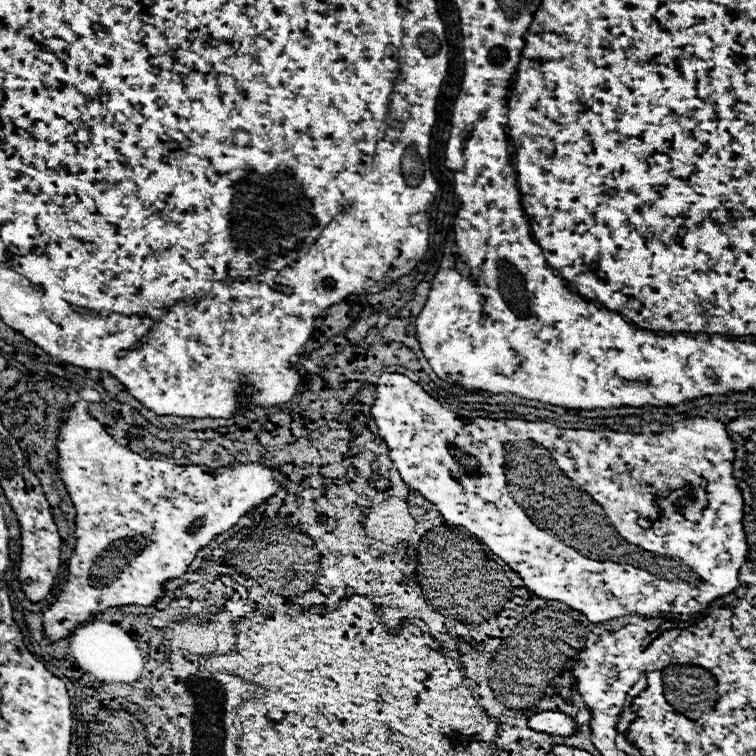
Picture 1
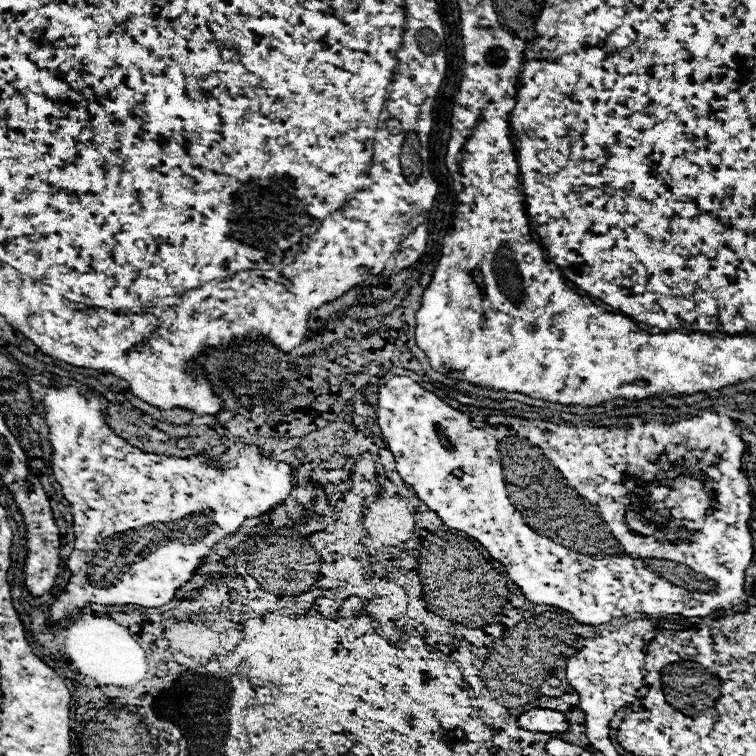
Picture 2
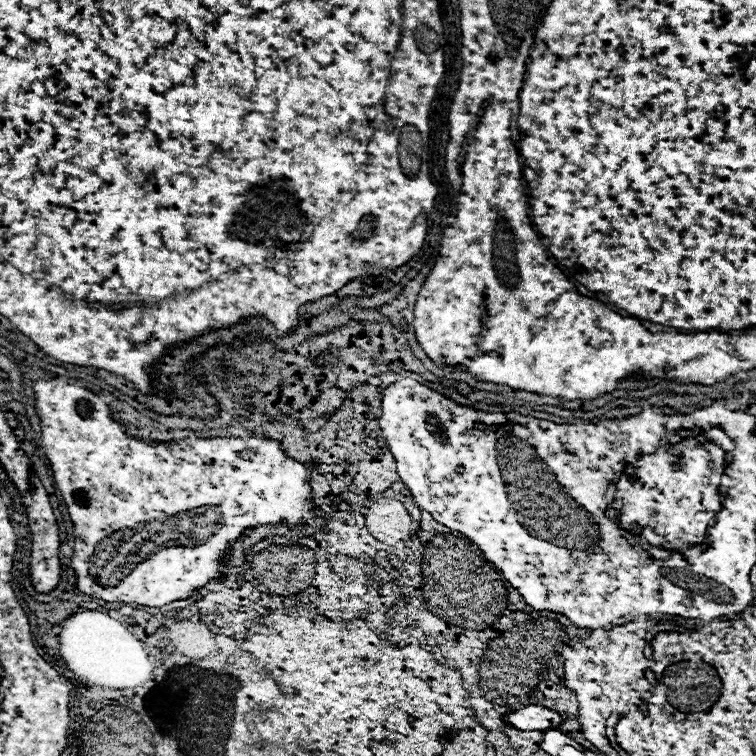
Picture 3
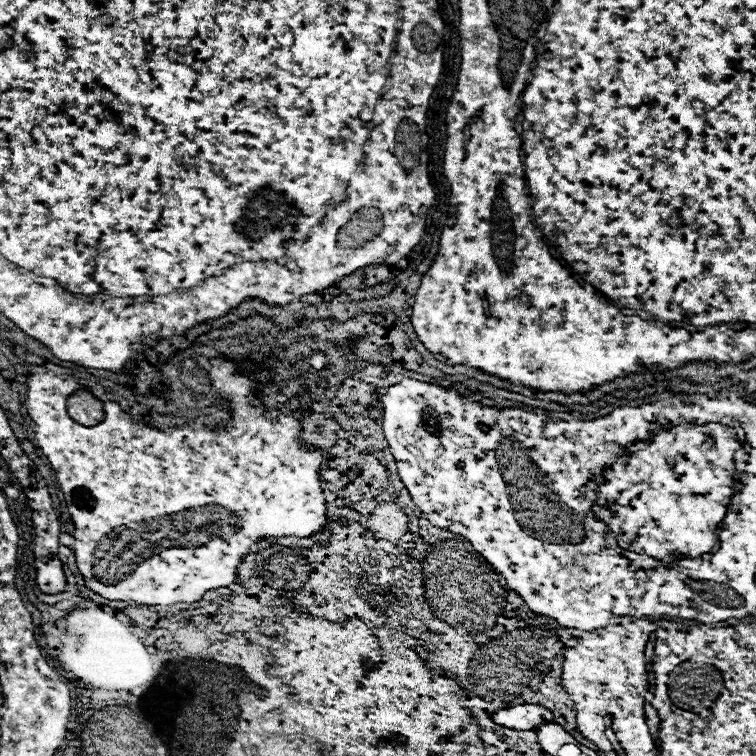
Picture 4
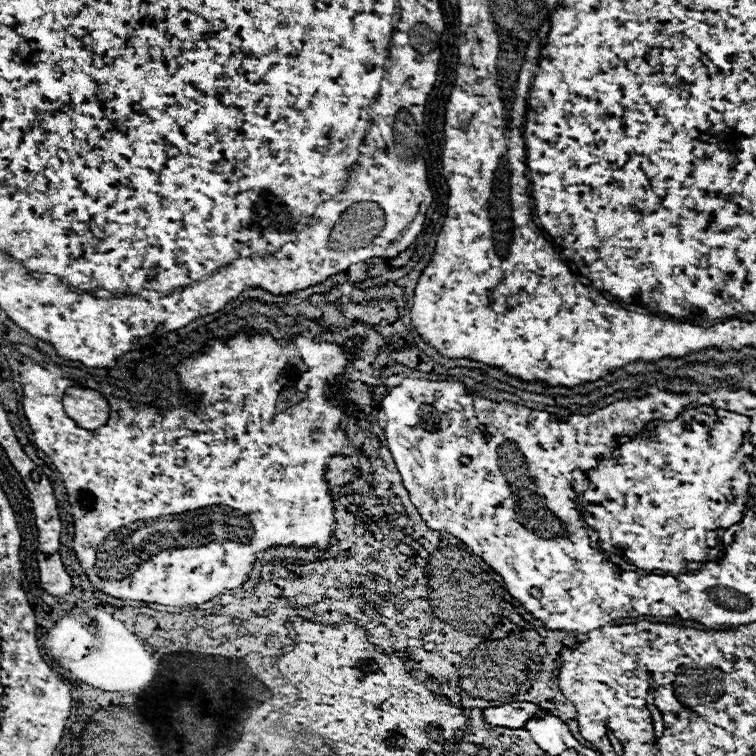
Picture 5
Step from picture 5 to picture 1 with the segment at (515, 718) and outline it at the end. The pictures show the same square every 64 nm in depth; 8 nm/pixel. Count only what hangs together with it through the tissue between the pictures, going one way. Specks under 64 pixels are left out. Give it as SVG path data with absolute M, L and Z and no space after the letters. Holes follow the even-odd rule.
M538 712L528 720L528 726L532 730L556 734L556 736L572 736L578 730L578 724L574 722L574 718L562 712Z

